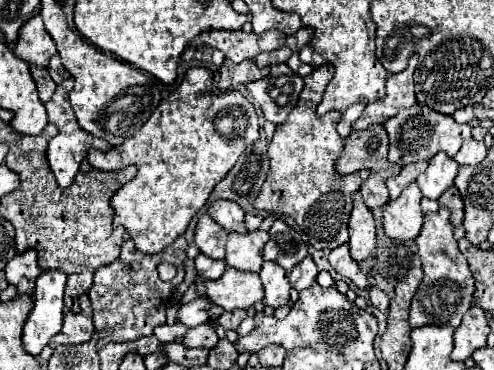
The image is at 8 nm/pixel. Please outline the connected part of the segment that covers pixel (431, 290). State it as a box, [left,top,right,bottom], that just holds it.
[410,208,474,328]

